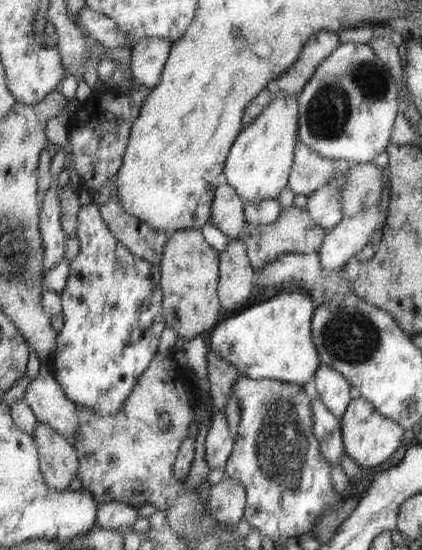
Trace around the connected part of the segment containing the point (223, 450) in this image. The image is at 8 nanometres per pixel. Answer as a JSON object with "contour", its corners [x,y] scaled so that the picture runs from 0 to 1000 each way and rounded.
{"contour":[[[507,745],[486,800],[486,838],[495,853],[533,853],[555,813],[555,796],[536,771],[531,747]]]}

